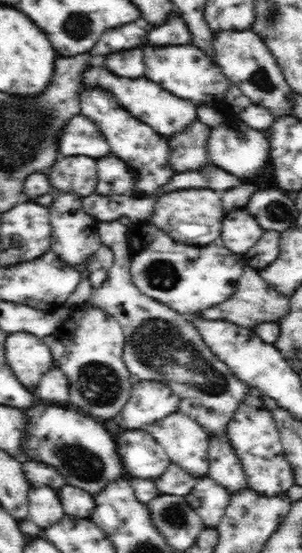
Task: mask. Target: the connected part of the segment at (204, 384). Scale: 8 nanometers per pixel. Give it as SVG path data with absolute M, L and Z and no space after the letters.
M118 220L99 222L96 232L100 241L113 252L113 264L84 306L102 309L120 323L125 336L123 361L128 372L140 381L159 381L167 385L180 399L180 411L204 427L209 439L222 437L238 405L246 397L261 393L238 380L210 351L191 318L147 297L134 285L128 227Z

